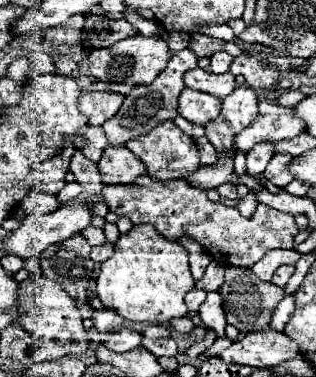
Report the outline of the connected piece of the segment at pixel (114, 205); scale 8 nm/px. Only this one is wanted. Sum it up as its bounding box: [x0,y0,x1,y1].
[101,176,299,268]

